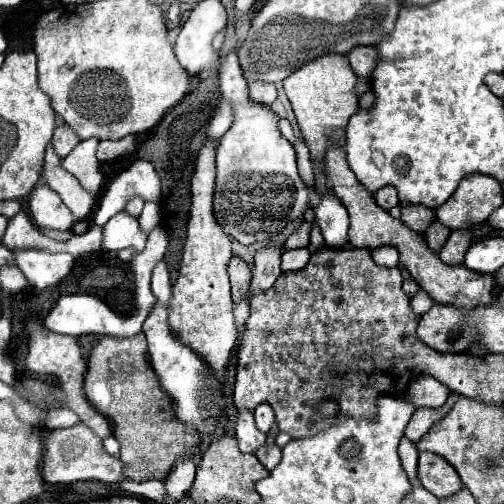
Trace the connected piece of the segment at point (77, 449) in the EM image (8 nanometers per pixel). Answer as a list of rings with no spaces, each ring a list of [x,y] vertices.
[[[75,424],[69,428],[47,430],[45,434],[45,454],[41,464],[41,476],[49,484],[71,484],[79,480],[99,480],[105,484],[117,484],[123,480],[123,464],[119,458],[109,456],[103,450],[103,442],[85,424]]]

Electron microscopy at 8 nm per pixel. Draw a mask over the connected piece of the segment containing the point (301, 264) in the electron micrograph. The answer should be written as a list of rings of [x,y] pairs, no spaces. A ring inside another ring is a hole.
[[[297,248],[297,250],[285,250],[283,252],[283,262],[281,262],[281,268],[285,272],[293,272],[293,270],[301,270],[305,268],[305,264],[309,262],[309,248]]]

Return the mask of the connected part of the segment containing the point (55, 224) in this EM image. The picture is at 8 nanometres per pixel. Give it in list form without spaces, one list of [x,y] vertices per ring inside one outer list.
[[[37,184],[29,196],[29,214],[37,226],[69,230],[75,224],[73,214],[63,204],[57,192],[53,192],[47,184]]]

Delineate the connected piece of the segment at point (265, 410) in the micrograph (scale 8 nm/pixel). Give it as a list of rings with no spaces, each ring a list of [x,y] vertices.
[[[261,404],[261,406],[257,406],[255,412],[253,412],[253,416],[255,416],[255,424],[257,424],[257,428],[259,428],[263,434],[267,434],[269,428],[271,428],[271,424],[275,422],[275,418],[273,418],[273,410],[269,408],[269,404]]]

